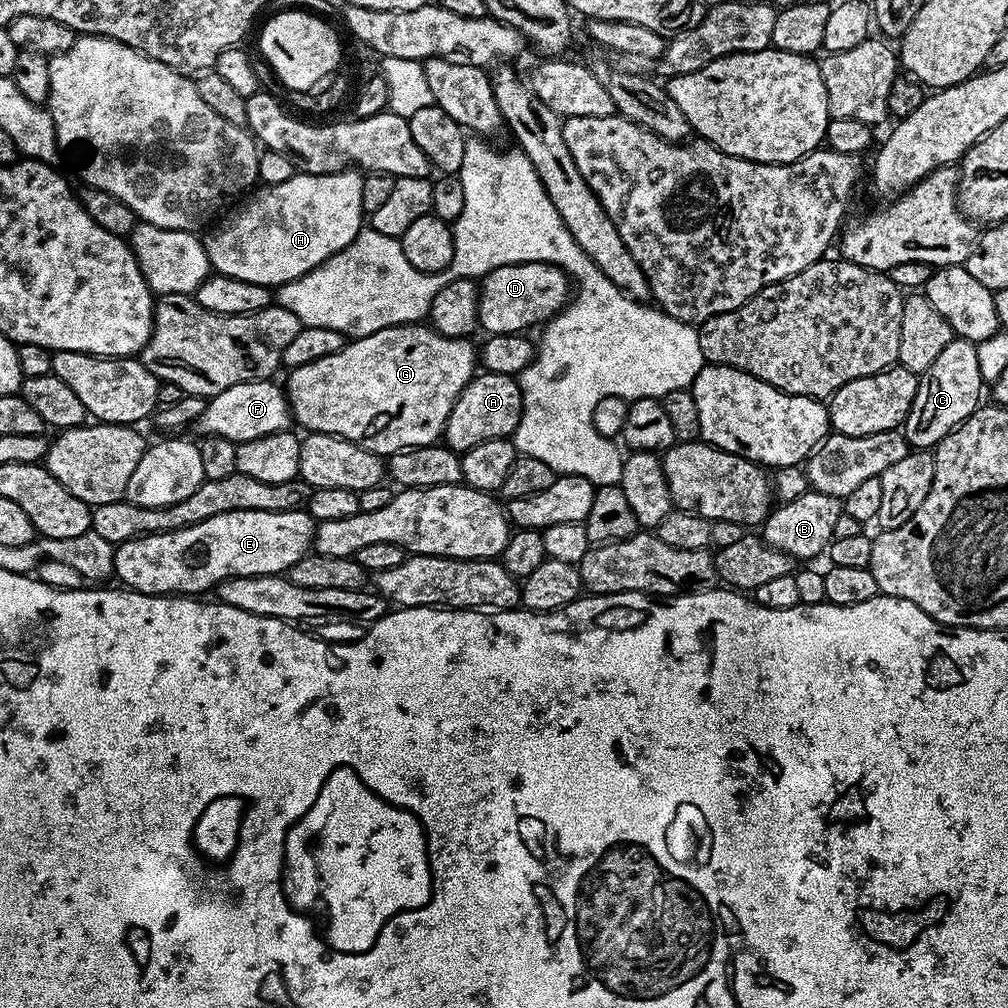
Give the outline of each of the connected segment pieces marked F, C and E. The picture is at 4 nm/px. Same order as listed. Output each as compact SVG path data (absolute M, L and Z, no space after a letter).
M275 379L266 380L247 380L238 386L230 386L226 390L222 390L217 396L211 397L205 403L202 414L198 421L199 431L205 436L221 436L222 438L230 438L235 444L242 442L250 442L254 438L262 438L266 434L274 434L275 432L287 432L293 423L292 410L288 407L288 398L283 387L276 385Z
M953 338L934 358L934 363L919 377L914 402L904 419L902 431L909 445L916 450L932 450L946 434L950 434L970 414L981 407L980 391L986 388L982 370L978 370L976 344L971 340Z
M234 510L226 514L214 514L214 518L206 518L206 522L198 522L182 530L139 536L115 545L114 576L117 581L121 580L119 583L125 589L147 596L211 593L223 580L235 576L279 576L287 573L288 568L298 562L298 558L309 555L316 526L317 521L304 510Z

